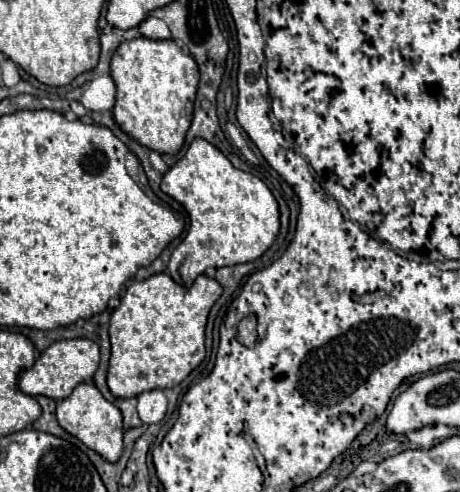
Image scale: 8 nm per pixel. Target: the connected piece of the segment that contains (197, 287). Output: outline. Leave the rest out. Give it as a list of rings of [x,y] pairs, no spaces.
[[[167,273],[151,275],[145,281],[133,281],[109,321],[109,391],[119,399],[129,399],[149,389],[165,389],[179,385],[205,359],[205,323],[213,303],[219,297],[221,285],[207,275],[199,275],[189,289],[175,283]]]

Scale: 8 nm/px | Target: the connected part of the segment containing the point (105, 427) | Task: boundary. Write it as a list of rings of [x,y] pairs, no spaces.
[[[81,383],[73,389],[73,393],[57,403],[57,421],[59,425],[83,441],[89,449],[97,451],[103,459],[115,463],[123,453],[123,417],[121,411],[105,401],[99,389],[93,383]]]

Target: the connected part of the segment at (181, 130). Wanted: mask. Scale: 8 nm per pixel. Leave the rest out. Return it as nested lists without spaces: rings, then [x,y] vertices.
[[[137,37],[117,47],[111,59],[111,77],[117,87],[113,119],[129,137],[157,153],[175,155],[183,147],[193,119],[193,101],[199,69],[191,55],[173,41]]]

